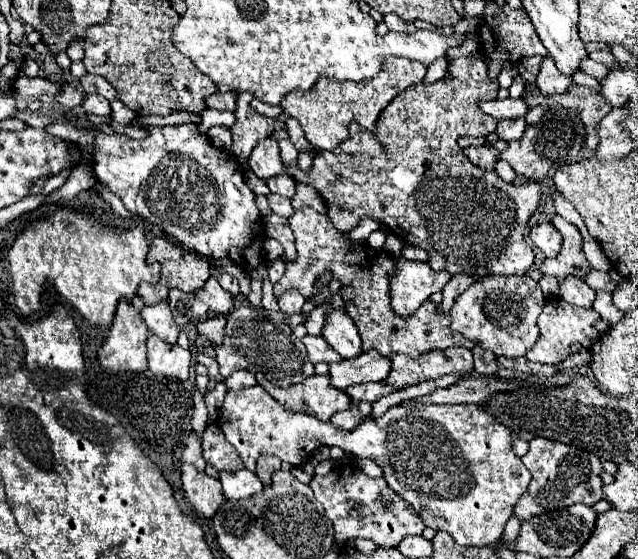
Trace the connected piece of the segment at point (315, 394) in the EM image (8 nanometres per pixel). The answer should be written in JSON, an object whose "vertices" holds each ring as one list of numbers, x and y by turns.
{"vertices":[[258,374,258,384,286,410,312,414,322,422,330,422,330,416,346,410,352,406,352,400,344,390,336,390,330,386,328,376,312,374,300,384,280,388,272,380,268,380,264,374]]}

